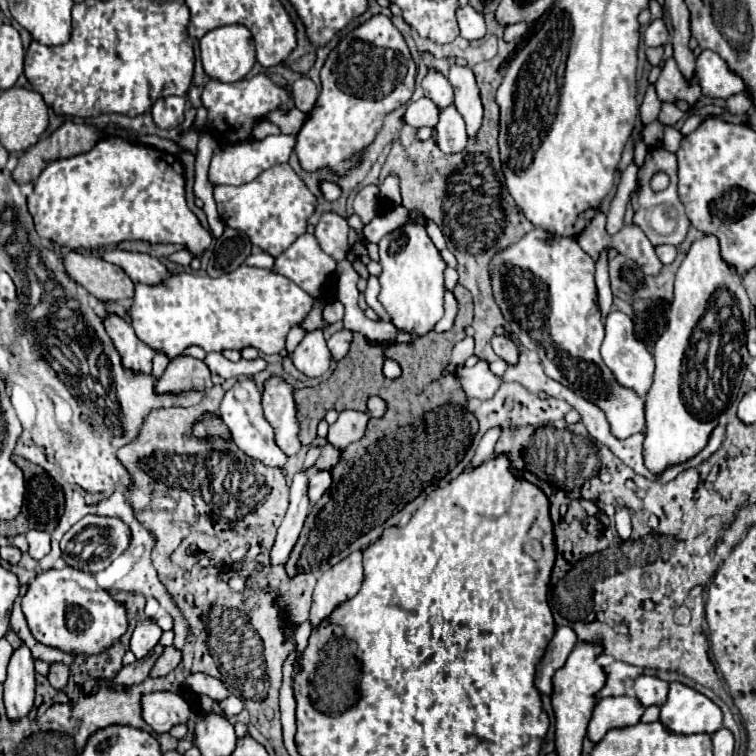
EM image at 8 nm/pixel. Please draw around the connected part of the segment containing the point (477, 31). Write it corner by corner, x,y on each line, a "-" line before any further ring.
470,5
458,9
456,17
458,17
460,35
462,35
464,39
482,39
482,37
486,35
484,17
482,17
480,13
476,13

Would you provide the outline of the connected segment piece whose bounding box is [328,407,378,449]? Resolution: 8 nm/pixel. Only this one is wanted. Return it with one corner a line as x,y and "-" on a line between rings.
368,407
368,413
360,413
360,411
342,411
338,415
338,421
334,425
330,425
328,431
328,441
338,447
338,449
346,449
350,443
358,441
364,435
366,423
370,417
376,417
376,409

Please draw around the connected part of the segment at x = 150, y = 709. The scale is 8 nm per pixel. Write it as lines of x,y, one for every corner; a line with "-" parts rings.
164,691
142,697
142,715
156,733
166,733
174,725
188,723
192,709
182,695

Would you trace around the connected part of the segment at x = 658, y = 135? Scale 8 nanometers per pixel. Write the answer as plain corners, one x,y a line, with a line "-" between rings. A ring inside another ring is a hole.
654,121
650,125
644,127
644,143
648,149
654,149
654,147
660,147
660,141
662,141
662,133
664,133
664,125
660,121

